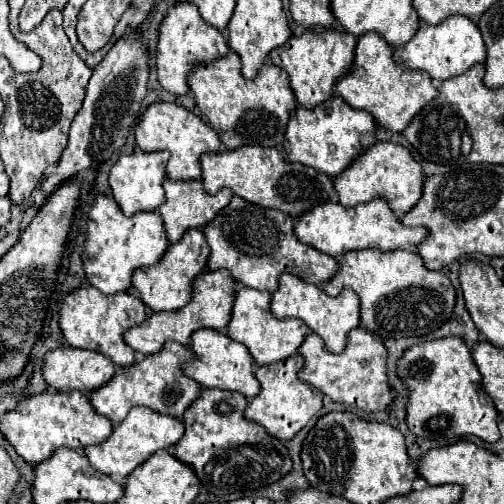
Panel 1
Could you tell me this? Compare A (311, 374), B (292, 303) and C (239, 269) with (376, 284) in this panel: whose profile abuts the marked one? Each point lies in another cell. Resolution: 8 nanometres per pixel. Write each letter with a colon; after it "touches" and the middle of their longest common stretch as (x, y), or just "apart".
A: touches (370, 332)
B: touches (339, 292)
C: touches (332, 275)

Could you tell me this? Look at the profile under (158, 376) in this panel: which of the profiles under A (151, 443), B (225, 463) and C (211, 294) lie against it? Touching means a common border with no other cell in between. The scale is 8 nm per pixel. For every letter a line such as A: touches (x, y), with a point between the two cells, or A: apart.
A: touches (149, 409)
B: touches (191, 403)
C: touches (162, 345)

